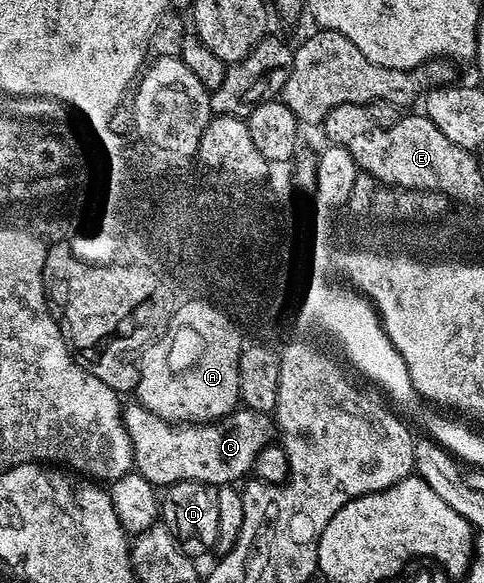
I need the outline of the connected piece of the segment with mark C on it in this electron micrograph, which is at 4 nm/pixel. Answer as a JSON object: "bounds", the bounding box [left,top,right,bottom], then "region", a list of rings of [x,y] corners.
{"bounds":[121,404,275,488],"region":[[[139,404],[126,405],[121,411],[121,418],[127,428],[127,436],[131,440],[133,449],[133,464],[136,473],[152,482],[154,487],[168,488],[176,482],[208,482],[210,486],[218,488],[236,483],[236,478],[244,479],[252,471],[259,452],[270,445],[275,438],[275,422],[268,414],[260,414],[254,410],[238,408],[225,418],[218,418],[215,422],[199,422],[196,424],[178,424],[168,422],[155,416],[147,408]]]}

